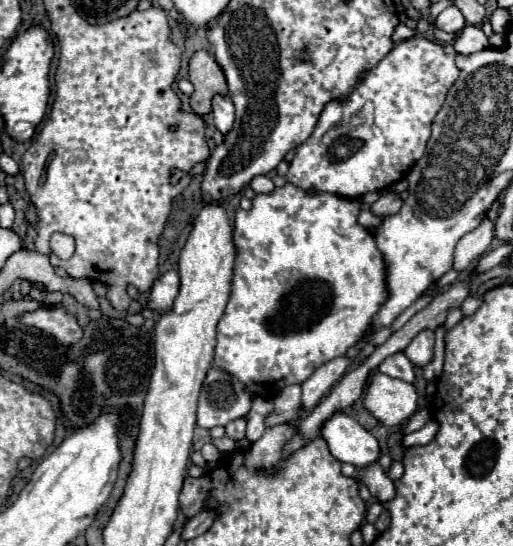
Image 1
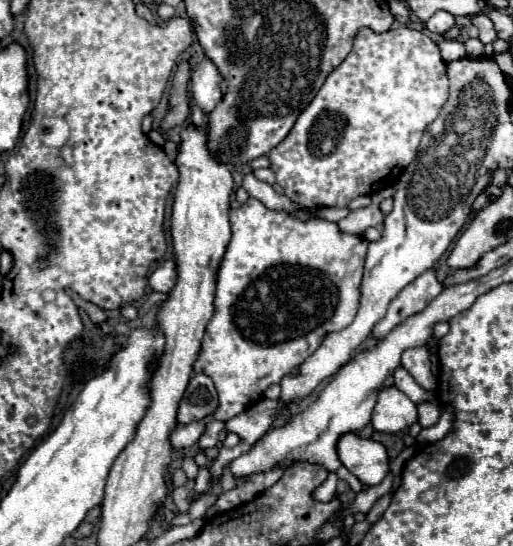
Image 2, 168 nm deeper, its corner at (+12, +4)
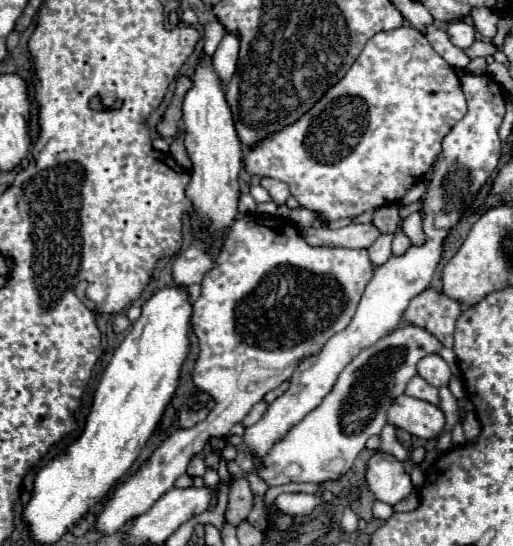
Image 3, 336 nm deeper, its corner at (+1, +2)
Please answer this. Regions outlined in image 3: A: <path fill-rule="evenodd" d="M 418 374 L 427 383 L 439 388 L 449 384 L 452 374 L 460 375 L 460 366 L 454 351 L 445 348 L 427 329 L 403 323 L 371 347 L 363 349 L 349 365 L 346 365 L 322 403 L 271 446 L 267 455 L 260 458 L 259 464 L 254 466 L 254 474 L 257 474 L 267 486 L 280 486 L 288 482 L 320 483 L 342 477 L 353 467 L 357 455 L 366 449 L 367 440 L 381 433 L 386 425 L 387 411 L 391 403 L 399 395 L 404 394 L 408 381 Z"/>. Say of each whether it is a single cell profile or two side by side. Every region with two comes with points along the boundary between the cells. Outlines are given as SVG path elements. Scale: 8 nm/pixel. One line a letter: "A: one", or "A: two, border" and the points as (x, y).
A: two, border (418, 373), (416, 363), (423, 356), (431, 353), (438, 354), (449, 366), (452, 373)

